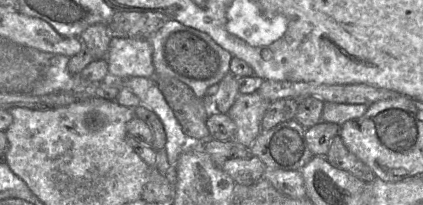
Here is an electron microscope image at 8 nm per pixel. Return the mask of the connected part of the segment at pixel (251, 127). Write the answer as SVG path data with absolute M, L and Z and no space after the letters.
M257 91L237 96L227 113L235 123L234 139L238 143L250 148L262 130L261 122L270 103Z

